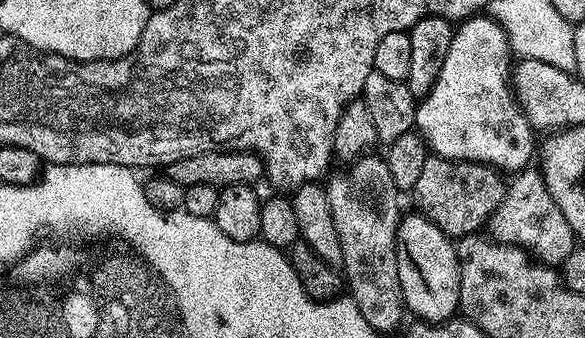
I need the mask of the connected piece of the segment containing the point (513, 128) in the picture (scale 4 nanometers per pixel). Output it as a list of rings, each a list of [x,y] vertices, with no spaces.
[[[490,16],[460,21],[454,31],[437,84],[416,105],[418,133],[440,158],[483,162],[503,172],[530,167],[537,134],[513,89],[513,51],[507,34]]]

